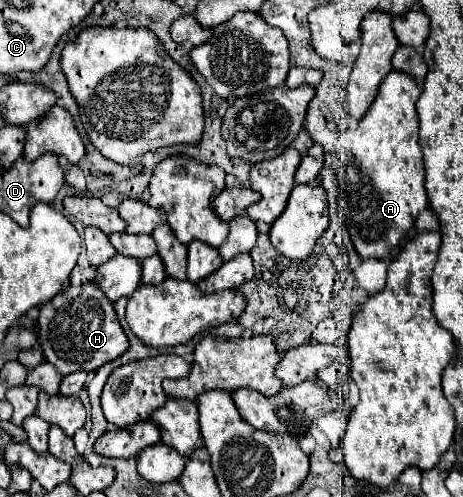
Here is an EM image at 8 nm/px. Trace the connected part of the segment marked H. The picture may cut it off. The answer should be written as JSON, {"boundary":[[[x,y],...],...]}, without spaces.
{"boundary":[[[84,283],[78,287],[68,285],[52,301],[40,307],[38,345],[42,347],[46,361],[52,363],[60,375],[72,371],[96,371],[104,363],[124,355],[130,347],[112,303],[96,283]]]}

